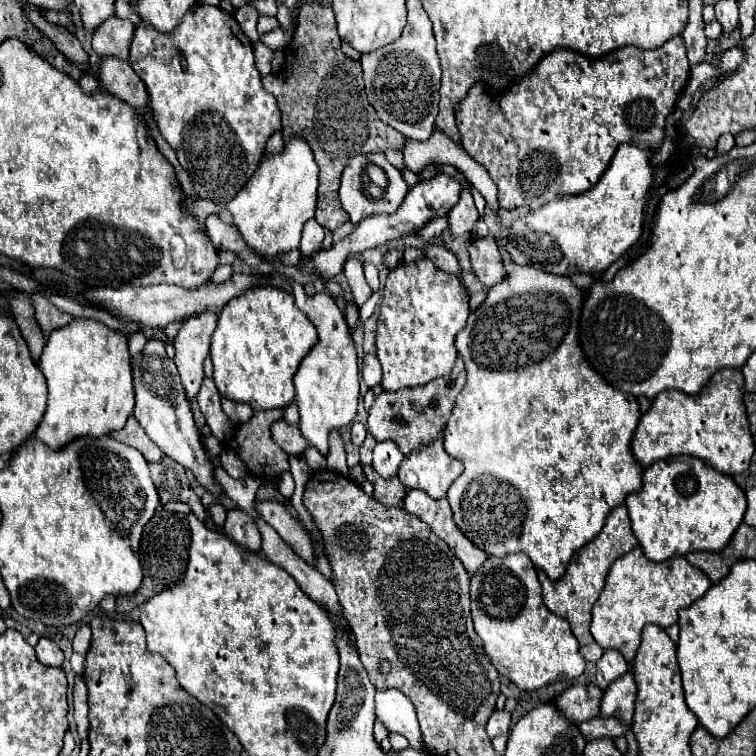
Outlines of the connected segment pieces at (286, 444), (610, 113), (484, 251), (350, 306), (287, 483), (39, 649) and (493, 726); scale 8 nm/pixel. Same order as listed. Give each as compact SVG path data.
M284 419L272 425L272 439L290 455L302 455L310 447L304 435L300 435L300 429L296 425L288 425Z
M680 35L672 37L668 43L664 43L658 49L644 51L638 47L622 47L622 49L616 49L600 59L588 59L588 57L584 57L576 51L568 51L568 49L552 51L552 55L546 55L544 59L540 59L540 63L532 69L532 75L524 75L524 79L518 79L516 83L512 83L504 91L492 93L492 91L488 91L488 87L484 83L472 85L468 95L456 105L456 127L460 131L460 143L470 153L470 157L474 161L478 161L482 167L486 167L486 171L490 173L492 181L498 187L498 205L500 207L512 209L518 205L528 205L530 209L538 209L544 203L558 199L562 195L578 195L578 193L592 189L598 183L598 179L602 177L602 173L606 171L606 167L610 165L610 159L616 153L620 143L632 143L632 145L638 145L638 147L650 149L650 151L658 149L664 141L664 121L666 121L668 113L674 109L678 97L682 95L682 87L688 79L688 71L690 71L690 63L686 57L686 43Z
M484 237L484 239L472 239L470 243L470 261L476 277L486 285L492 287L506 279L506 271L502 265L502 257L498 251L498 245L494 237Z
M348 301L348 303L346 303L345 319L350 329L355 330L358 323L359 315L358 305L356 305L354 301Z
M282 473L282 475L280 475L278 489L280 489L280 493L282 493L286 499L292 497L292 493L294 493L294 479L292 479L290 473Z
M40 637L38 645L36 645L36 655L44 665L58 665L60 667L64 661L60 647L52 639L46 639L46 637Z
M502 709L502 711L494 711L492 717L488 719L486 733L488 733L490 737L508 733L508 731L510 731L510 723L512 723L512 713L510 713L510 711L506 711L506 709Z

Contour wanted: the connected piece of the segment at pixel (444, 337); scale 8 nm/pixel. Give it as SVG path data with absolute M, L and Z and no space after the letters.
M418 259L412 263L400 263L388 273L382 309L376 325L376 355L382 365L382 387L384 391L398 391L404 387L418 387L436 377L444 377L452 371L458 357L454 347L454 337L464 329L468 319L468 293L460 277L440 271L430 259Z

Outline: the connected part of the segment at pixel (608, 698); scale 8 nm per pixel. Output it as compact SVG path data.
M630 669L620 679L612 681L610 687L604 691L600 717L620 717L624 719L624 723L632 723L634 699L636 699L636 681Z

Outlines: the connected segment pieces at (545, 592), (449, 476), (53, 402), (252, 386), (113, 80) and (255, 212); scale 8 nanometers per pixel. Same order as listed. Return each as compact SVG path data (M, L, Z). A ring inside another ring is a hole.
M618 505L606 517L606 523L604 523L600 535L596 535L592 541L588 541L584 547L580 547L576 551L576 555L572 555L566 575L562 575L556 581L550 581L544 575L544 571L538 571L538 579L542 583L542 597L544 597L546 607L570 623L570 629L580 645L590 645L594 641L590 635L590 611L592 611L592 605L596 603L596 599L606 583L606 575L608 575L610 565L616 561L616 557L622 557L624 553L632 551L632 547L636 547L636 545L638 545L638 541L636 541L636 535L632 533L626 505Z
M436 437L400 463L398 477L406 489L422 489L432 499L442 499L462 469L464 465L444 451L444 439Z
M74 319L68 327L56 329L44 347L40 357L40 369L48 381L48 405L46 413L36 429L36 437L52 449L60 449L78 435L108 435L114 429L122 429L128 415L134 409L132 367L128 353L128 337L120 331L108 329L94 319Z
M258 285L226 303L212 335L210 359L222 397L248 403L254 411L288 407L294 401L292 377L308 349L318 341L314 325L294 305L292 293Z
M104 57L100 59L100 71L98 77L106 91L116 95L118 99L126 101L128 105L142 109L148 103L146 87L142 79L134 73L134 69L128 65L128 61L116 59L116 57Z
M294 135L282 151L260 159L256 175L252 175L252 179L240 189L240 195L228 203L228 209L234 215L234 225L248 247L262 253L266 259L274 259L278 253L300 247L302 227L316 211L318 173L312 149L300 135Z

